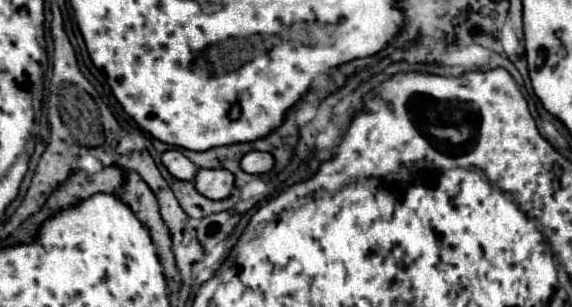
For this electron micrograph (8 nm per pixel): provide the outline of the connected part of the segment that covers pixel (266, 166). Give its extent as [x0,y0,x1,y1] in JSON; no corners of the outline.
[241,150,273,174]

